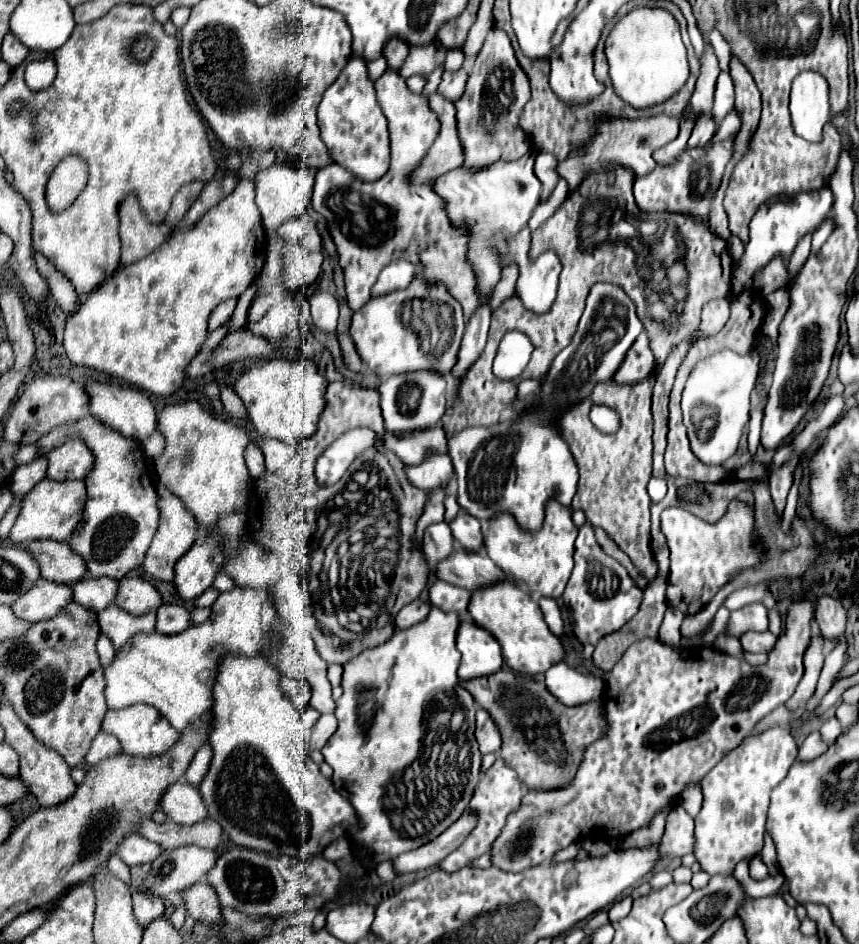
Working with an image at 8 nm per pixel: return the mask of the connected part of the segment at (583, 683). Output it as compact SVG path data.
M563 662L551 666L545 672L545 686L565 706L577 706L589 700L599 700L605 690L605 682L601 678L579 674Z

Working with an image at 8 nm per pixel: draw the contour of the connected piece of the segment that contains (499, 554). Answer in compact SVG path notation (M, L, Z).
M555 500L547 504L545 524L539 532L525 532L517 526L511 516L499 516L491 520L489 532L485 534L485 552L489 558L517 582L523 582L531 592L547 598L559 598L573 570L573 552L577 526L571 520L571 508Z

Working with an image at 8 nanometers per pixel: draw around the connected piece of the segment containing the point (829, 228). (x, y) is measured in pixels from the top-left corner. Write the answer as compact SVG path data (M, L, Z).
M825 220L815 232L813 232L813 242L811 242L811 252L819 252L819 248L825 244L825 240L829 238L829 234L833 232L833 220Z

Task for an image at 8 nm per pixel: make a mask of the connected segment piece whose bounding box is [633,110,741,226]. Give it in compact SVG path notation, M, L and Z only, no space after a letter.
M731 110L725 120L719 124L713 140L705 148L691 148L685 150L675 164L669 166L657 166L651 174L641 176L633 184L633 194L637 200L637 206L643 212L681 212L687 214L705 226L709 224L709 200L713 198L713 192L717 192L725 166L731 160L733 154L733 140L735 134L741 128L741 118L737 116L737 110Z

